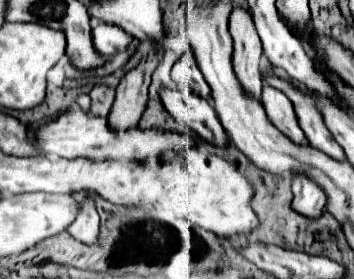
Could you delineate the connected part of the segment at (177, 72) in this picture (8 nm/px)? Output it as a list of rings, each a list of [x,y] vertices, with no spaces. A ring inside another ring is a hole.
[[[192,49],[186,51],[180,57],[180,61],[172,67],[172,79],[174,81],[184,81],[192,89],[192,93],[196,93],[198,97],[202,97],[206,101],[212,101],[212,91],[206,85],[206,79],[196,65],[196,57],[194,57]]]

